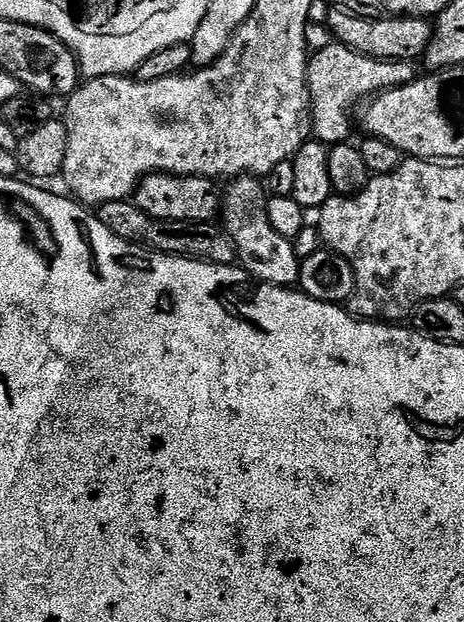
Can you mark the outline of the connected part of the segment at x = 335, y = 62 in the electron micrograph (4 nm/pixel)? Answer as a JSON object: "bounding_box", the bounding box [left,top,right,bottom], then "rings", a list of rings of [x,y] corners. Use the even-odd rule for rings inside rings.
{"bounding_box":[307,44,417,144],"rings":[[[333,44],[310,55],[307,64],[307,84],[311,87],[311,129],[318,141],[338,144],[348,141],[351,134],[351,117],[355,105],[380,95],[385,90],[414,82],[417,77],[416,63],[383,62],[351,50],[348,46]]]}

